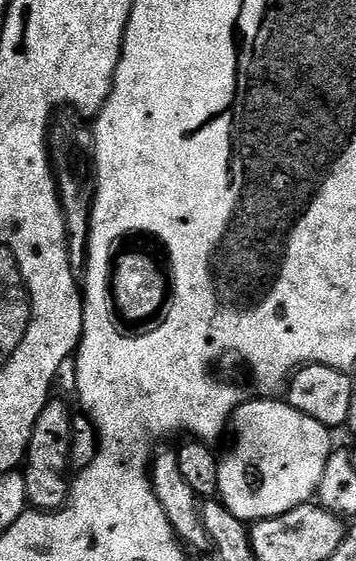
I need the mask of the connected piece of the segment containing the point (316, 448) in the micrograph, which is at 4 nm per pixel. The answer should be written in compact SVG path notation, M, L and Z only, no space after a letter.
M276 397L256 398L260 399L241 402L232 414L230 427L236 430L236 444L228 456L219 460L219 502L248 525L313 502L326 461L334 450L333 432L314 417L298 413L286 401L279 403Z

